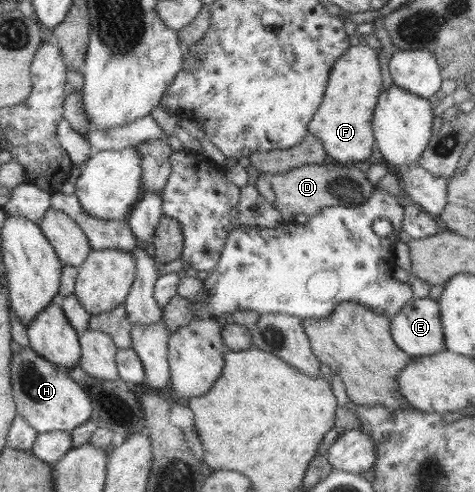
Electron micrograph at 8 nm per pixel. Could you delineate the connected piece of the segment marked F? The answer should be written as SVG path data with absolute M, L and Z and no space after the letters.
M364 43L351 46L335 61L329 72L322 102L307 128L313 136L322 141L328 157L335 159L338 164L355 165L371 157L375 145L373 112L382 87L378 51L375 49Z

